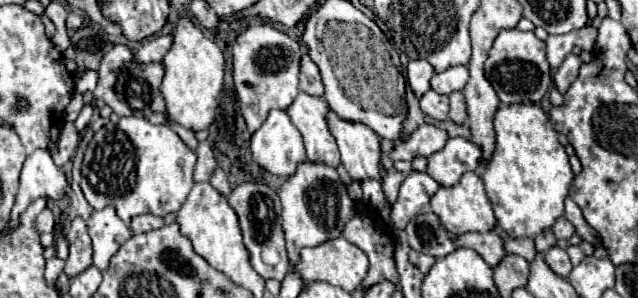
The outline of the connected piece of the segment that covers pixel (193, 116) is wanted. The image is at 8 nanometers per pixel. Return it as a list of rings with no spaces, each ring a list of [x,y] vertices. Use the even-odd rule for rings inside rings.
[[[181,17],[173,29],[173,45],[165,55],[165,77],[161,83],[161,93],[167,103],[167,113],[173,121],[193,131],[205,129],[215,119],[215,109],[219,105],[219,93],[223,87],[223,53],[213,39],[207,39],[199,25],[189,17]]]

